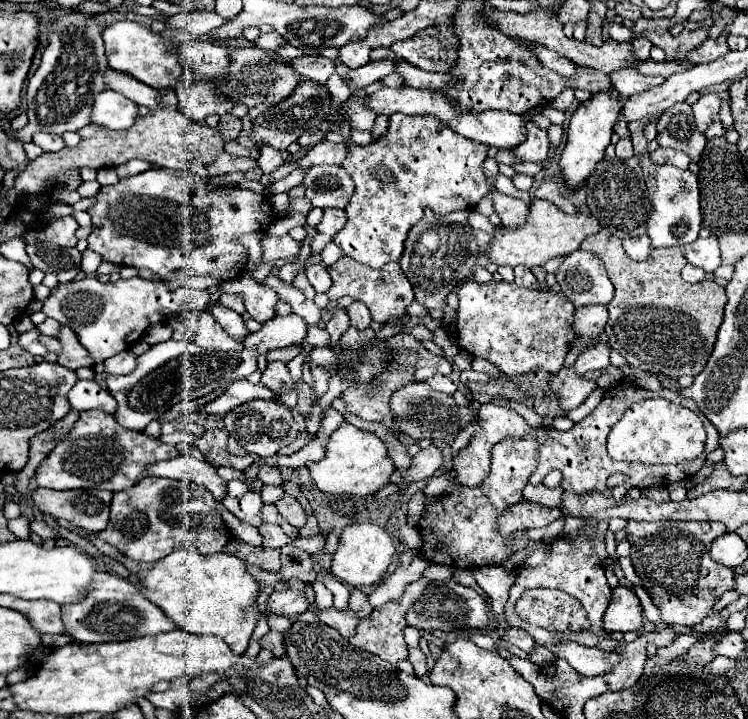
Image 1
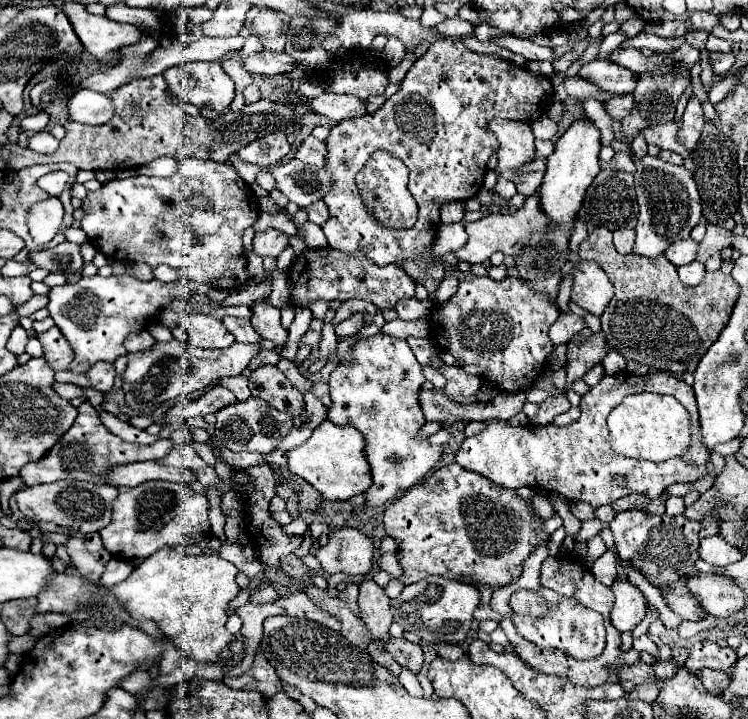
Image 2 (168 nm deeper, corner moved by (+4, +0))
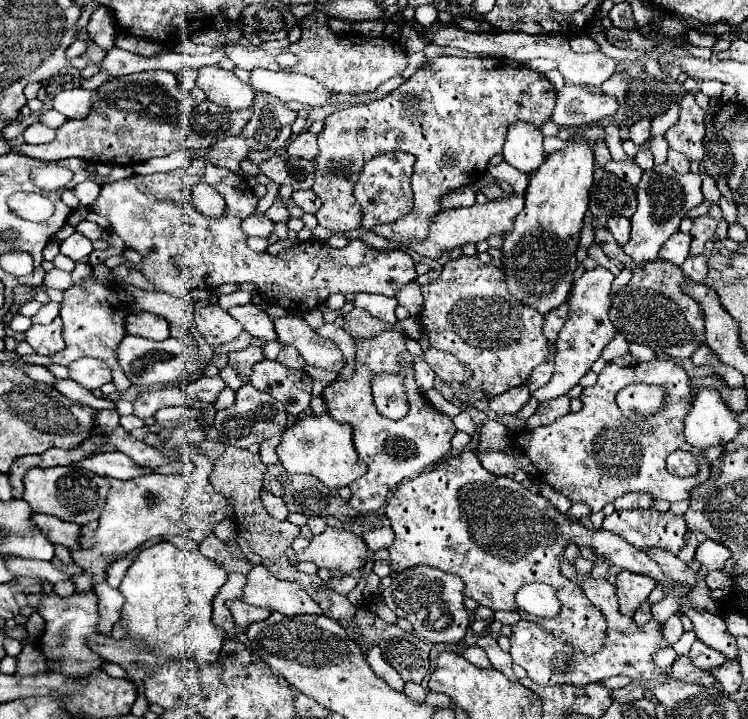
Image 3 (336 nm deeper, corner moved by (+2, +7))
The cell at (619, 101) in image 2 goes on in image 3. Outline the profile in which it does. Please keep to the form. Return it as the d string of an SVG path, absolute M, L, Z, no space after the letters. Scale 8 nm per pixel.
M566 85L558 91L552 119L560 127L586 127L614 115L620 109L620 101L610 95L590 91L580 85Z

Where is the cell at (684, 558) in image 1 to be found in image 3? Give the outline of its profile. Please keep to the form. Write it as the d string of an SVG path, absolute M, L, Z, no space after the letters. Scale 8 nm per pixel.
M632 509L632 511L614 511L610 517L604 519L604 529L624 537L630 545L646 551L646 549L664 549L664 551L672 551L678 553L686 543L684 543L684 535L688 531L686 521L682 515L674 515L672 511L660 513L654 509Z

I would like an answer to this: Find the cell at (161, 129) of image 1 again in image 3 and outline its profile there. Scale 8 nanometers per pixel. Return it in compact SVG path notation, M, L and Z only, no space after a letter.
M144 71L114 77L98 87L94 91L92 115L82 121L68 119L56 131L56 139L52 143L10 143L10 151L38 161L80 157L90 163L134 165L152 157L166 157L180 149L210 149L214 143L218 143L218 139L240 135L250 117L252 107L244 111L230 111L212 101L204 105L194 105L192 95L184 93L178 87L176 75L172 75L170 71Z

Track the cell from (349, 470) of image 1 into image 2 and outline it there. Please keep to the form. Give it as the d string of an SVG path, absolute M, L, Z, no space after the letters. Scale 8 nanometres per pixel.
M324 420L312 430L312 436L302 446L292 448L286 458L288 470L302 476L328 500L348 500L368 490L372 484L370 464L364 456L364 438L352 426L336 426L330 420Z

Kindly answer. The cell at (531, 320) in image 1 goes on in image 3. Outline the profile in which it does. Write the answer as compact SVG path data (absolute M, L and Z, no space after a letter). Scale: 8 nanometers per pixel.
M462 255L456 261L448 261L436 283L422 287L422 295L424 307L420 311L420 325L428 335L430 345L434 349L456 355L466 367L472 369L472 377L466 383L462 383L464 387L484 389L488 397L494 397L498 393L526 383L530 371L538 367L550 353L548 339L542 333L544 315L514 299L506 289L504 271L494 265L482 265L478 257Z

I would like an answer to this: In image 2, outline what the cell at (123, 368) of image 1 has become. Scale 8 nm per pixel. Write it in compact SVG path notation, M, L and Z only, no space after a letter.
M98 362L94 364L88 372L86 372L90 384L100 390L100 392L110 392L112 390L112 384L114 384L114 376L116 376L116 370L114 370L114 364L108 364L108 362Z

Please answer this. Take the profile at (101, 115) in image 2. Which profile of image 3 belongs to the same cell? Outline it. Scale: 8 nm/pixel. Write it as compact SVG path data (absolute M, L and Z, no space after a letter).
M78 87L78 89L62 89L54 95L52 107L64 113L68 119L86 119L92 109L94 91Z

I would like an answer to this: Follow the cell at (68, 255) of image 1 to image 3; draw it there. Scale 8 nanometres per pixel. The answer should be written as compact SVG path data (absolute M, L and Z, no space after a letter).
M72 233L66 241L60 243L60 253L66 255L66 257L70 257L76 263L80 263L82 259L86 259L92 249L94 249L92 243L84 235L80 235L80 233Z

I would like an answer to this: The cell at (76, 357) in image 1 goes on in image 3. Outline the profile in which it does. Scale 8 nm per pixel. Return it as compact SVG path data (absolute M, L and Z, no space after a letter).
M56 317L50 325L32 325L26 331L26 341L38 355L54 355L66 347L62 339L62 319Z

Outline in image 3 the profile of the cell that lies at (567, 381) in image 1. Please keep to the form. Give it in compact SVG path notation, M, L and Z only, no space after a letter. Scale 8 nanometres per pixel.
M562 395L558 399L540 403L536 413L526 421L526 425L528 425L528 429L534 429L534 427L540 427L540 425L546 425L546 423L554 423L554 419L558 419L566 413L570 413L570 397Z

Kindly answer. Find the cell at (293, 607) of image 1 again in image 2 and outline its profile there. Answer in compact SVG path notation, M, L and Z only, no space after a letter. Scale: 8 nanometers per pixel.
M248 602L240 608L236 608L236 614L242 618L242 636L244 636L244 658L242 662L228 672L228 676L240 676L252 668L256 648L260 644L260 634L262 634L262 622L268 616L282 614L282 608L276 604L254 604Z

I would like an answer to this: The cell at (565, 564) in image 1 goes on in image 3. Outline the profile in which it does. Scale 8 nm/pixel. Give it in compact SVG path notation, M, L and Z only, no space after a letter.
M578 573L578 579L574 583L584 591L584 595L594 603L598 609L602 609L606 621L608 621L608 637L594 657L574 657L574 649L568 643L562 643L554 639L552 635L546 635L542 627L538 627L532 621L518 621L512 625L510 635L510 655L514 663L524 667L528 671L528 677L538 685L586 685L586 683L600 683L614 675L626 675L636 683L646 683L654 677L658 677L662 671L654 665L652 655L656 649L666 647L666 643L660 637L660 623L650 621L642 629L634 623L632 617L624 617L618 611L616 601L616 587L610 585L606 579L594 579L590 573Z

